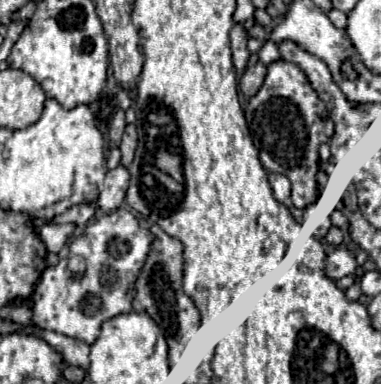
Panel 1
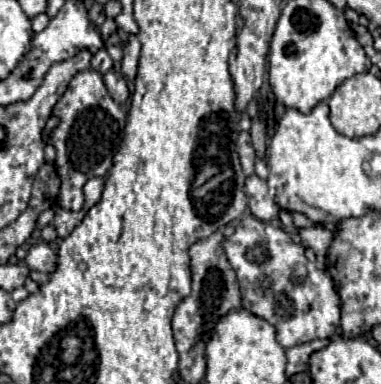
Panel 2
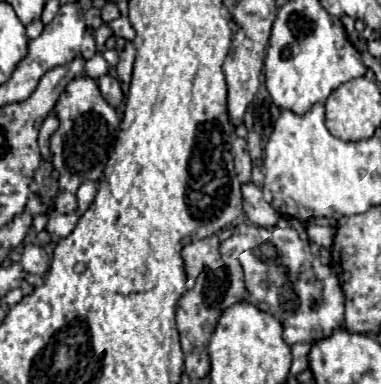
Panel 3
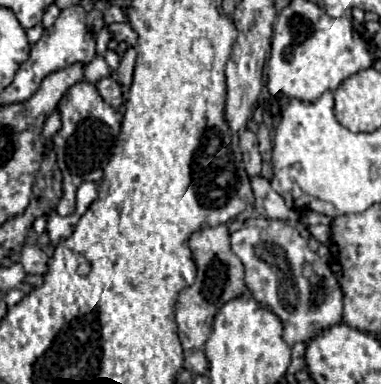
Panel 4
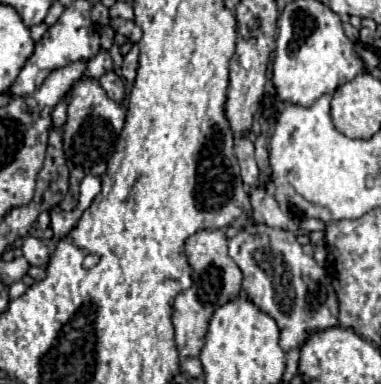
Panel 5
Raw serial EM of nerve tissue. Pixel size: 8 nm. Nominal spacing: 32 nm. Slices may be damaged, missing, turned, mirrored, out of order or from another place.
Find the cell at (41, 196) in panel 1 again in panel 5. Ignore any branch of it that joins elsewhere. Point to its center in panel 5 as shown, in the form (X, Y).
(308, 158)

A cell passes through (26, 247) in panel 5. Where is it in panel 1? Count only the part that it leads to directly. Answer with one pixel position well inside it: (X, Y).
(341, 262)

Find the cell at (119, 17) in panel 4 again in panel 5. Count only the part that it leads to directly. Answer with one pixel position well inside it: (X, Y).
(121, 10)

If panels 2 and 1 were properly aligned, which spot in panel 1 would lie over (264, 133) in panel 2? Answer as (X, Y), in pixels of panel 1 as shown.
(109, 128)

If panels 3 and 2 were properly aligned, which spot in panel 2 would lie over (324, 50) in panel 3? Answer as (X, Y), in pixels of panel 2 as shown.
(329, 46)

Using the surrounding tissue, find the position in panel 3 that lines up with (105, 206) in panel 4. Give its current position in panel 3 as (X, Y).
(104, 204)

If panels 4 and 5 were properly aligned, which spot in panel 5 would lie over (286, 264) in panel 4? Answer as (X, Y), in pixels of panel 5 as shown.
(282, 270)

